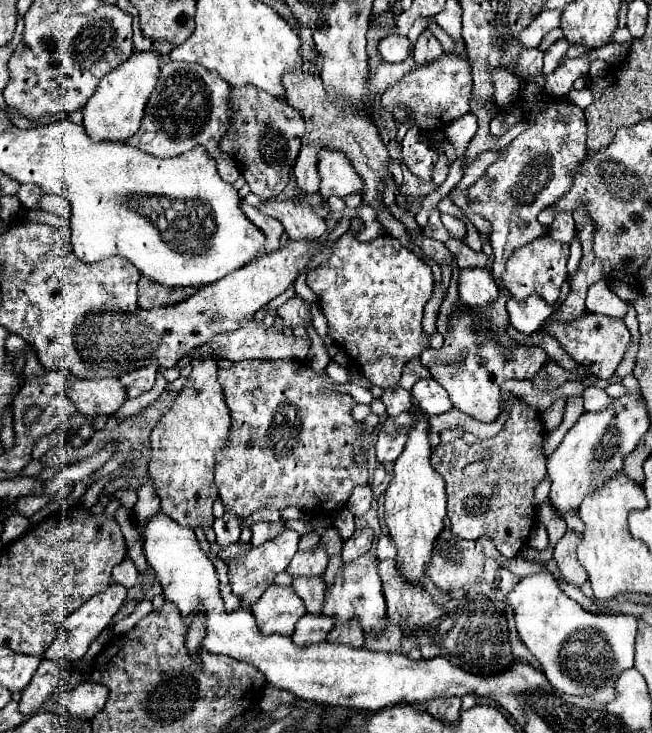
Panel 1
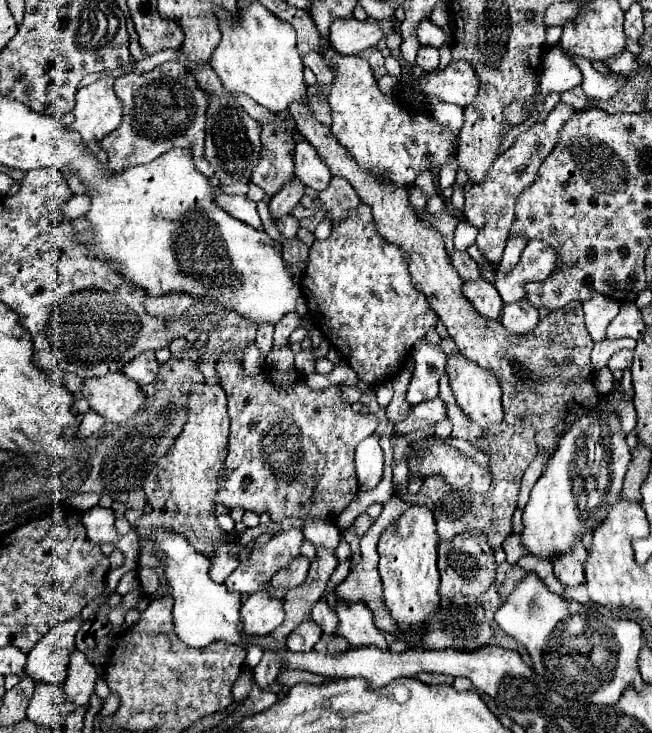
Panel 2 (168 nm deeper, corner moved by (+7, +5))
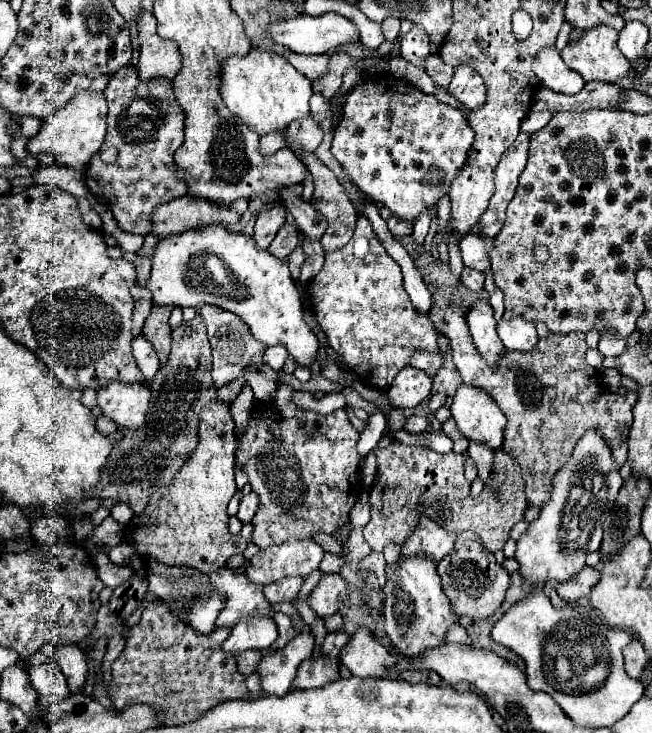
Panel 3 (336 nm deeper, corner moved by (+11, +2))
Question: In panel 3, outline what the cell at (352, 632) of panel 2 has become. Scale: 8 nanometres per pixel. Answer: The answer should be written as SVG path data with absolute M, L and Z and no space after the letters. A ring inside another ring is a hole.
M358 629L350 637L350 643L340 655L342 665L346 665L356 677L376 677L376 679L396 679L398 673L390 671L396 665L396 659L388 655L386 647L372 637L370 631Z

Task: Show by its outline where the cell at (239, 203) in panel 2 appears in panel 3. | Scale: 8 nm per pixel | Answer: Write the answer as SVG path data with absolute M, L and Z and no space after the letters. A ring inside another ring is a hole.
M184 195L156 207L156 211L152 211L150 215L150 221L152 221L150 233L162 239L172 233L176 235L180 231L196 229L202 225L238 223L240 215L230 207L220 205L216 207L210 201L204 203L204 199L190 199L188 195Z

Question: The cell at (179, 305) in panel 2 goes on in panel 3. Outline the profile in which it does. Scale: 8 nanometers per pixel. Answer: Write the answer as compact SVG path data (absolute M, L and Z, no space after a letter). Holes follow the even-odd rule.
M154 307L144 325L144 335L154 345L156 353L160 357L160 367L168 361L168 355L170 355L170 323L168 323L168 319L170 319L172 309L174 307Z

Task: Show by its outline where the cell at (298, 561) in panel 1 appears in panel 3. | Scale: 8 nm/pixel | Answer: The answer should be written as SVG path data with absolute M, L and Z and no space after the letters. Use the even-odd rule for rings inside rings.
M286 577L282 581L270 583L264 587L264 597L268 603L276 605L276 603L284 603L284 601L294 601L298 591L302 587L302 579L300 577Z

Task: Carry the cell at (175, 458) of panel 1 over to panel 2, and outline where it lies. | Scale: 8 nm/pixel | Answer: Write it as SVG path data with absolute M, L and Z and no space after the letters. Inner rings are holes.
M206 384L206 392L190 392L188 394L188 420L174 440L170 450L156 462L156 468L144 480L144 492L148 502L152 504L152 512L138 520L138 528L142 530L148 552L156 556L150 538L152 528L168 528L188 538L188 542L202 554L212 556L212 544L220 546L226 538L226 532L220 532L214 514L214 494L218 490L216 478L224 466L224 458L228 454L228 434L230 420L226 414L226 392L220 384Z

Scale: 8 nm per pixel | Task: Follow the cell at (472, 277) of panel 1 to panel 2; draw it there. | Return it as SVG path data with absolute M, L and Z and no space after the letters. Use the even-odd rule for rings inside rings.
M466 280L462 286L464 296L472 302L472 306L484 314L490 320L496 320L500 316L502 310L502 298L498 294L498 290L494 288L494 284L486 282L486 280Z

